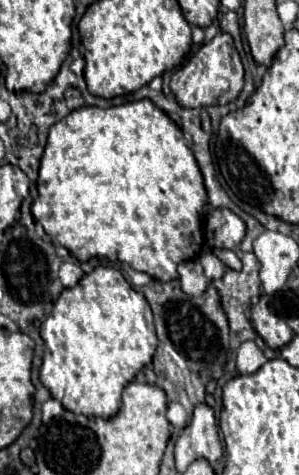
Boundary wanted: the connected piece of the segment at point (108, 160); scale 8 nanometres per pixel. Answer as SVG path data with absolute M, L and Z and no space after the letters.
M148 98L128 102L128 104L122 104L122 106L110 106L106 110L102 110L98 106L84 106L84 108L78 108L74 112L70 112L60 122L56 122L50 128L48 144L44 148L44 154L42 154L37 189L40 196L33 201L31 207L32 216L42 224L42 228L46 230L46 234L52 236L54 242L68 248L70 254L74 258L78 258L80 262L88 262L92 256L104 256L104 258L110 258L110 260L116 258L116 260L120 260L124 264L130 264L134 270L146 272L146 274L150 274L152 278L156 278L160 282L168 282L168 280L178 278L176 266L180 262L190 260L190 258L198 256L198 252L200 252L200 246L202 246L202 240L204 240L204 236L202 236L202 218L204 218L204 206L206 206L206 188L204 188L202 174L198 170L198 164L194 160L192 150L188 148L188 144L182 138L182 130L168 118L168 114L164 110L154 106Z

